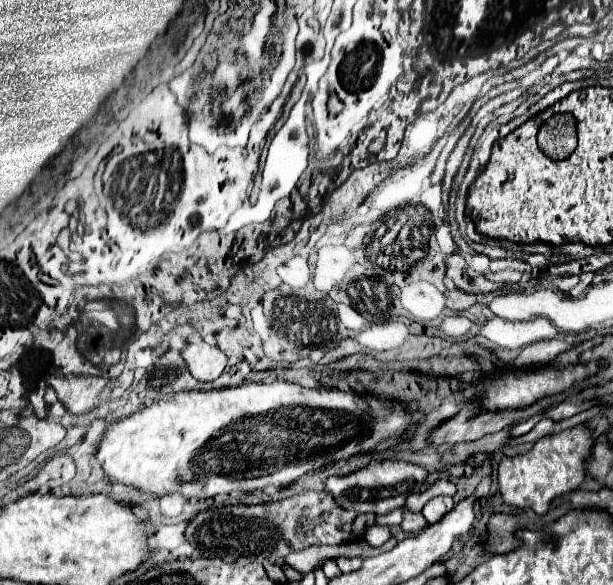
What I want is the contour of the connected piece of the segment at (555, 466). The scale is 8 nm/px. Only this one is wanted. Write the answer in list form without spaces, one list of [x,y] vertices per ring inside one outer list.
[[[577,425],[573,429],[541,437],[523,455],[509,457],[509,459],[503,457],[497,469],[503,501],[511,507],[529,507],[539,515],[547,513],[547,507],[555,497],[577,489],[585,479],[583,463],[591,453],[593,441],[595,441],[593,431],[585,425]]]

